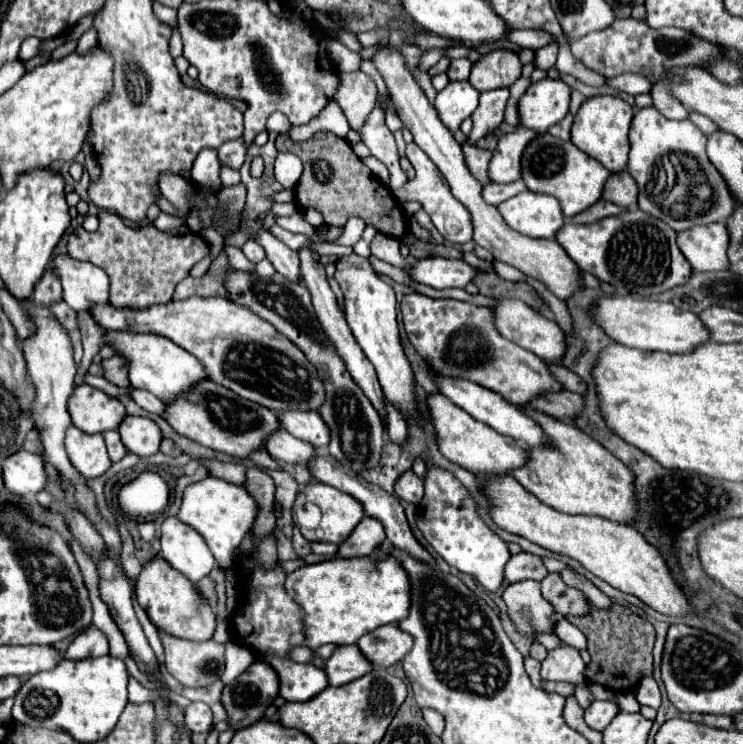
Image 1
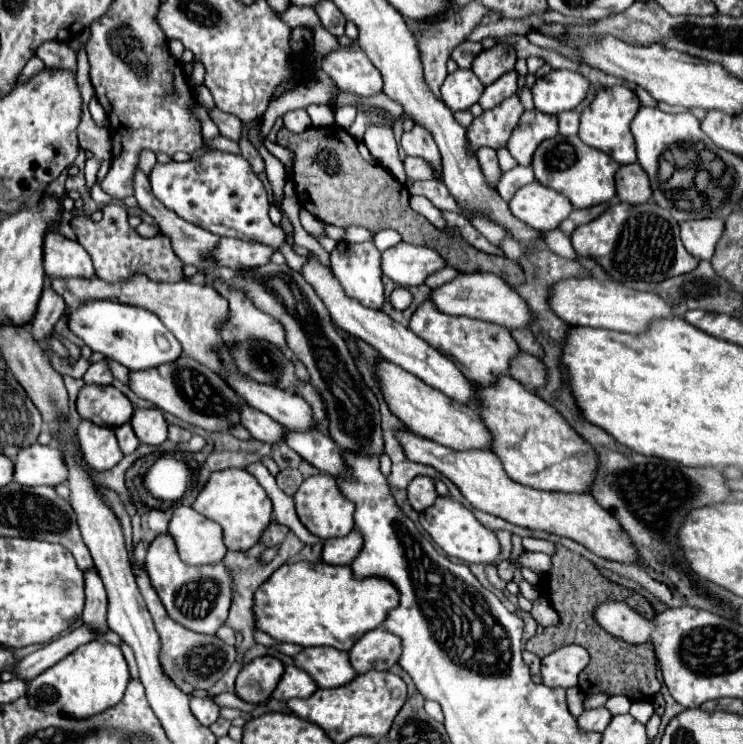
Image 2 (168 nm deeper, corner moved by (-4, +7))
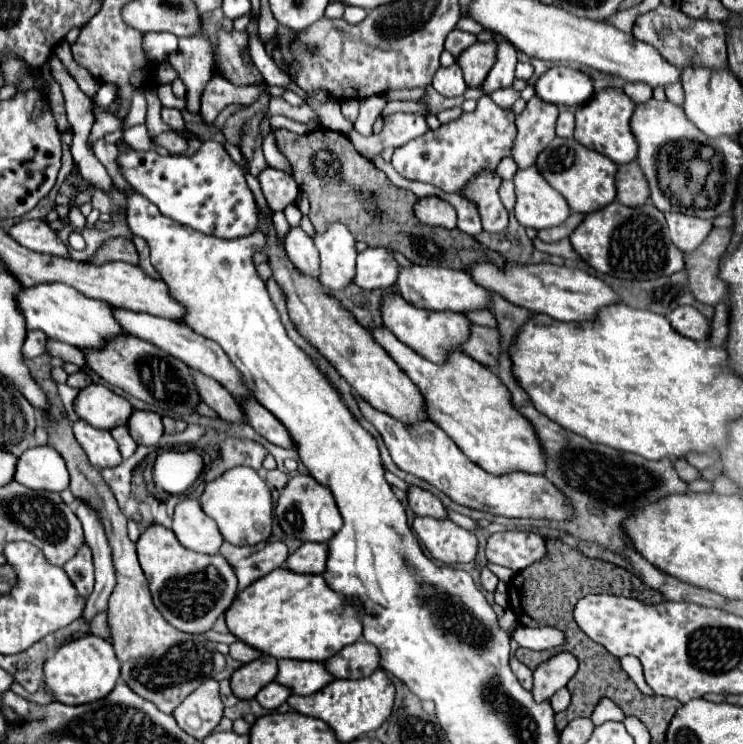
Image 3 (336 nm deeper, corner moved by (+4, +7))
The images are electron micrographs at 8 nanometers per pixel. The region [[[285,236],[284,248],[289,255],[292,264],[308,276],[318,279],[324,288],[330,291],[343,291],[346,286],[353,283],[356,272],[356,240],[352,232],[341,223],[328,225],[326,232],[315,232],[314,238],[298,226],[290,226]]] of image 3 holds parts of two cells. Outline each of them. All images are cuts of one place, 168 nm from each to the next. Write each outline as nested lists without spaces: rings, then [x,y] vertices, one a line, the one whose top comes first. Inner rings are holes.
[[[341,223],[328,225],[326,232],[315,232],[319,254],[318,281],[330,291],[343,291],[353,283],[356,272],[356,240]]]
[[[290,226],[285,236],[284,248],[292,264],[308,276],[319,277],[319,254],[316,251],[314,238],[298,226]]]

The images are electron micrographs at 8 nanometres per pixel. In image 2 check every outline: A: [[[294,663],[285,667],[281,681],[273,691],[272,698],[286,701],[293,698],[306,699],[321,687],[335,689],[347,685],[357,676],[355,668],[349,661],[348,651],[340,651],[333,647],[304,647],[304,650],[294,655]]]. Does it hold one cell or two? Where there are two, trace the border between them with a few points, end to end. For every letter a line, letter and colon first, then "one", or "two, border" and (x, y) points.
A: two, border (294, 663), (307, 672), (317, 687)

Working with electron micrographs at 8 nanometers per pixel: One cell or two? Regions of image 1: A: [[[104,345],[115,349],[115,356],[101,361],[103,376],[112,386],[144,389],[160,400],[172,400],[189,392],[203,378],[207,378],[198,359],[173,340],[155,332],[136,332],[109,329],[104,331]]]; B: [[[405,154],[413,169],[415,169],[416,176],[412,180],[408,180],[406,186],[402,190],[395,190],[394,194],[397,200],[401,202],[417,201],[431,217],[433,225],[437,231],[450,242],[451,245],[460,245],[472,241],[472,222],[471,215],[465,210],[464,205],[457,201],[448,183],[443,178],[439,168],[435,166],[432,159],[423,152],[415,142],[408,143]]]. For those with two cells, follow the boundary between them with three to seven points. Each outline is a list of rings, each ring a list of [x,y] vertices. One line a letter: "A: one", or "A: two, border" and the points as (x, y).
A: two, border (116, 355), (118, 354), (127, 366), (127, 381), (130, 385)
B: one

